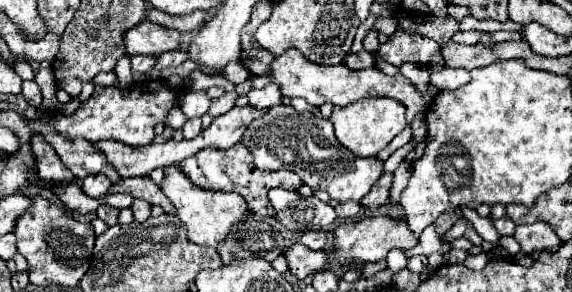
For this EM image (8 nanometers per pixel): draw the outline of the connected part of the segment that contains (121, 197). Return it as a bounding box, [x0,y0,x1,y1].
[103,192,133,210]

